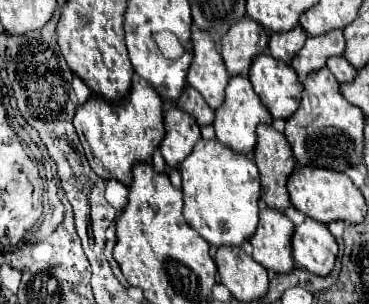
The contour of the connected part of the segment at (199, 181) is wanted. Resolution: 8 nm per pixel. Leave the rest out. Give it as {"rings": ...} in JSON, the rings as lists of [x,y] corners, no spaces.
{"rings":[[[200,139],[194,153],[182,161],[180,175],[184,217],[200,237],[214,247],[242,247],[254,235],[260,219],[260,173],[250,157],[240,157],[238,153],[224,149],[216,139]]]}

